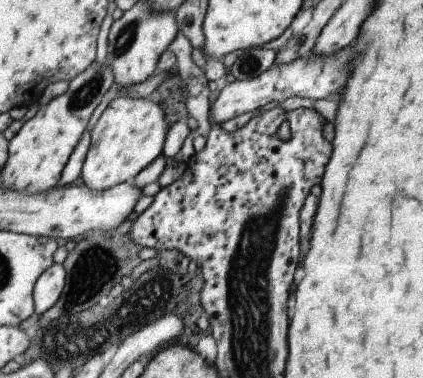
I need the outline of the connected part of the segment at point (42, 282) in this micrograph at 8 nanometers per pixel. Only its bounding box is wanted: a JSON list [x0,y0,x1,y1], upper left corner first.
[33,263,65,314]

